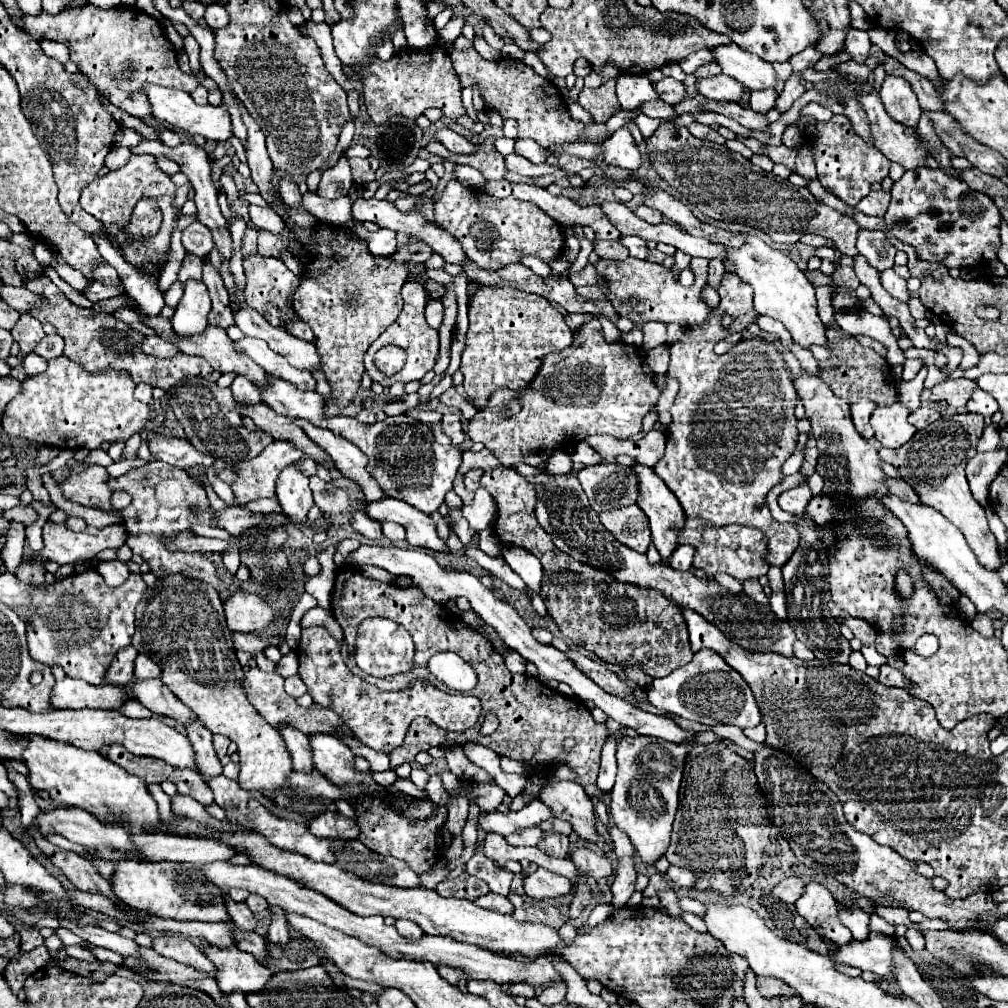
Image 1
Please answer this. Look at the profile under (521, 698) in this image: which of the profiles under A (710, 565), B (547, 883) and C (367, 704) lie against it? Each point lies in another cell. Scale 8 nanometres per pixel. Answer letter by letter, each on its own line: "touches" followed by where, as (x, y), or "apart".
A: apart
B: apart
C: touches (435, 724)

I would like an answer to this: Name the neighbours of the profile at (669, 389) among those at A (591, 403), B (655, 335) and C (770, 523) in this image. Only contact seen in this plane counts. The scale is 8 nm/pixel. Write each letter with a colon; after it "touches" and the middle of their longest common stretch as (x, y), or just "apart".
A: touches (657, 400)
B: apart
C: touches (673, 401)

